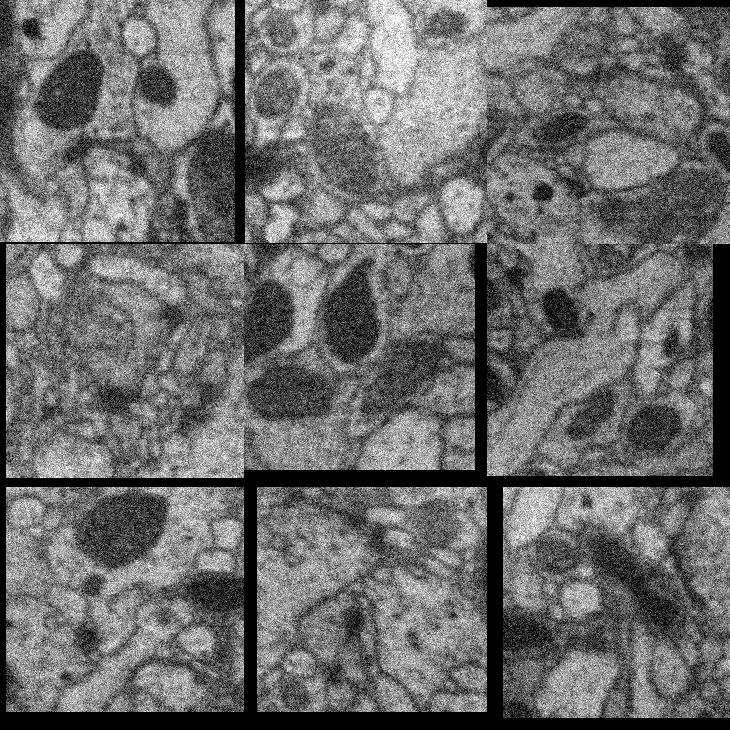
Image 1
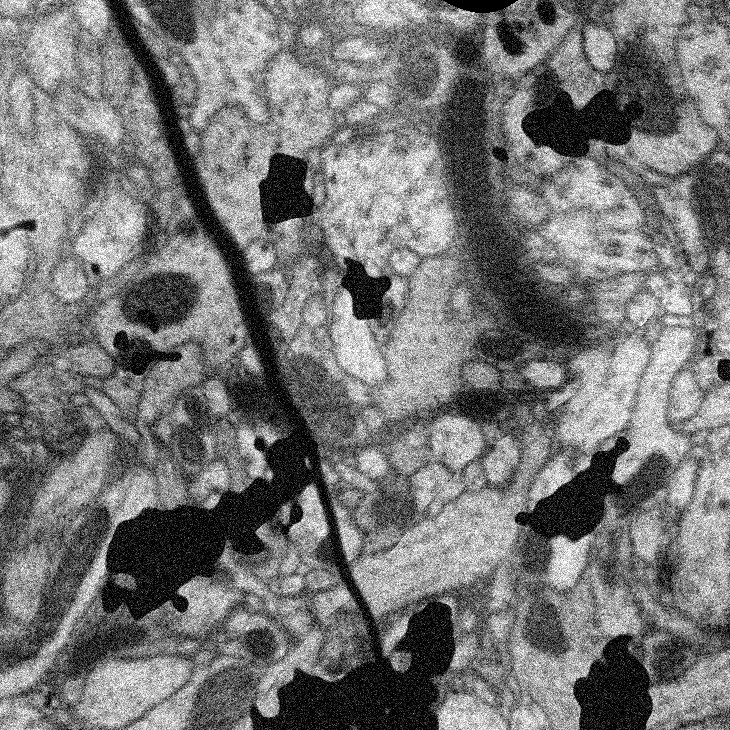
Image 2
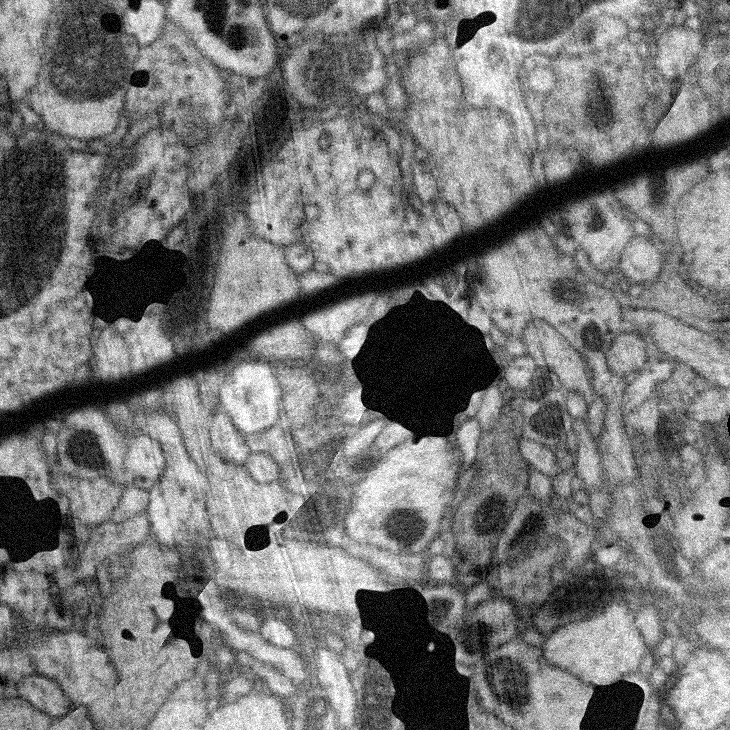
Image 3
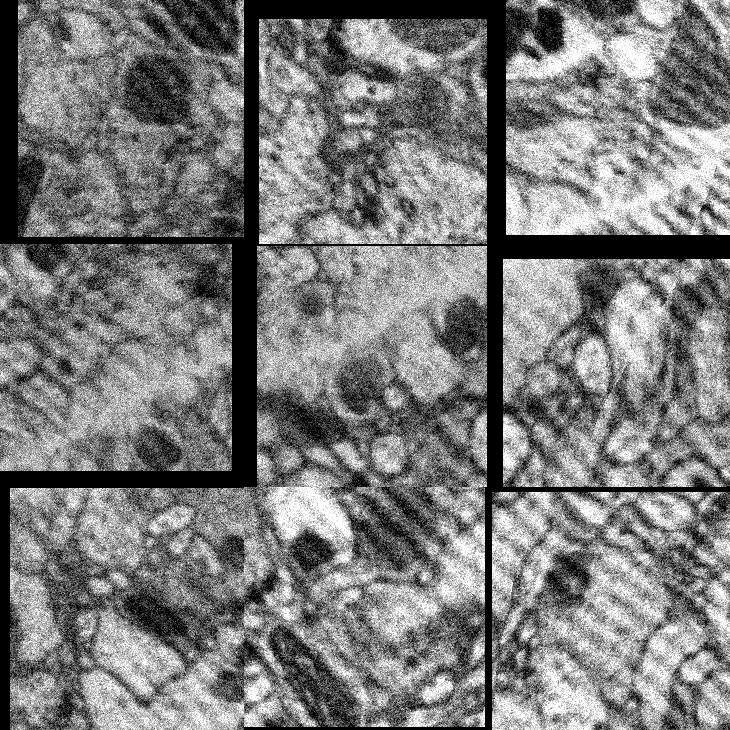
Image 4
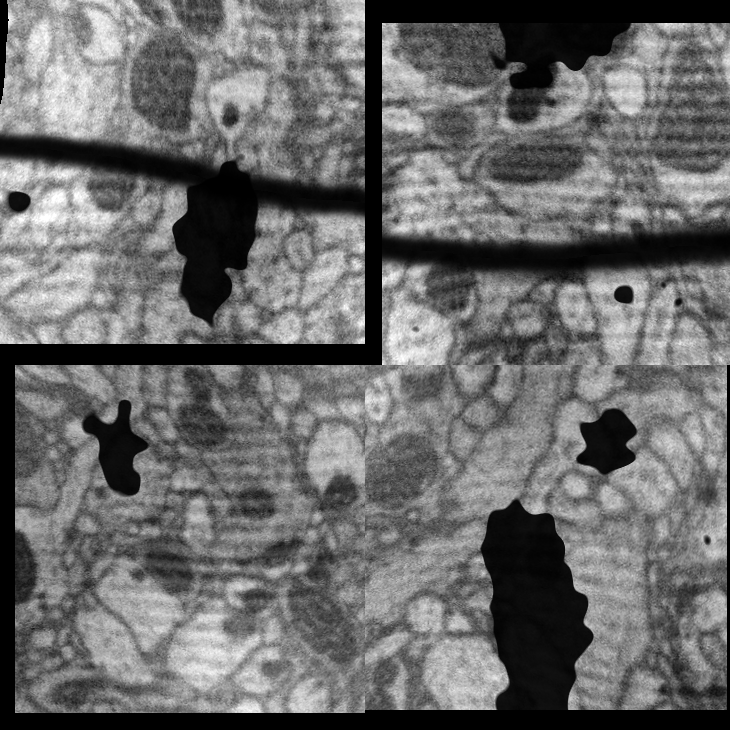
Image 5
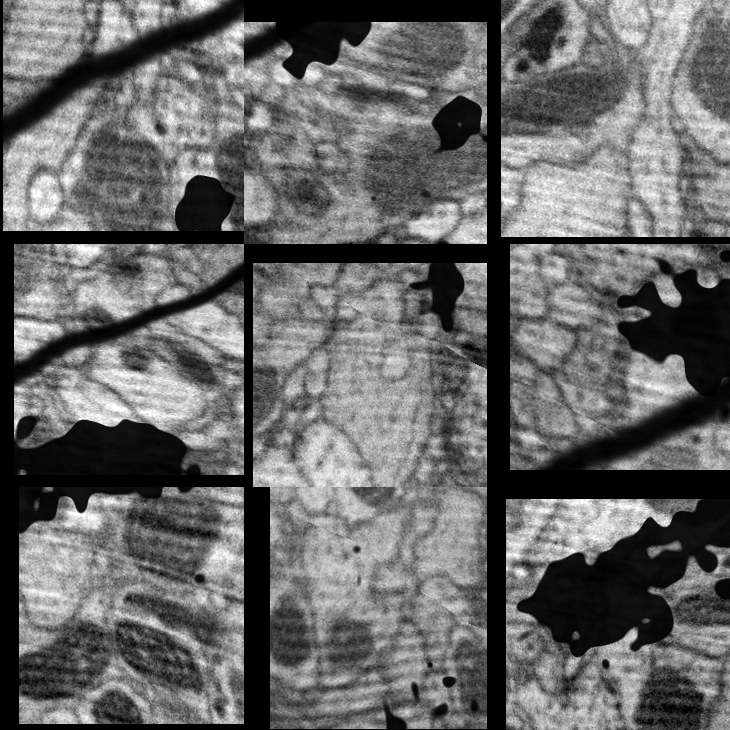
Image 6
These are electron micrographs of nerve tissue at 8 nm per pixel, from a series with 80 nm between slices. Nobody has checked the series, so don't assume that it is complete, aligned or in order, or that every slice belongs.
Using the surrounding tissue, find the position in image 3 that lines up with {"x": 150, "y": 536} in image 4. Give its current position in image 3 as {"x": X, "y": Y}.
{"x": 577, "y": 493}

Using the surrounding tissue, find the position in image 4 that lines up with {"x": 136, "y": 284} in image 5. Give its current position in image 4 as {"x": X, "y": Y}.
{"x": 96, "y": 338}

